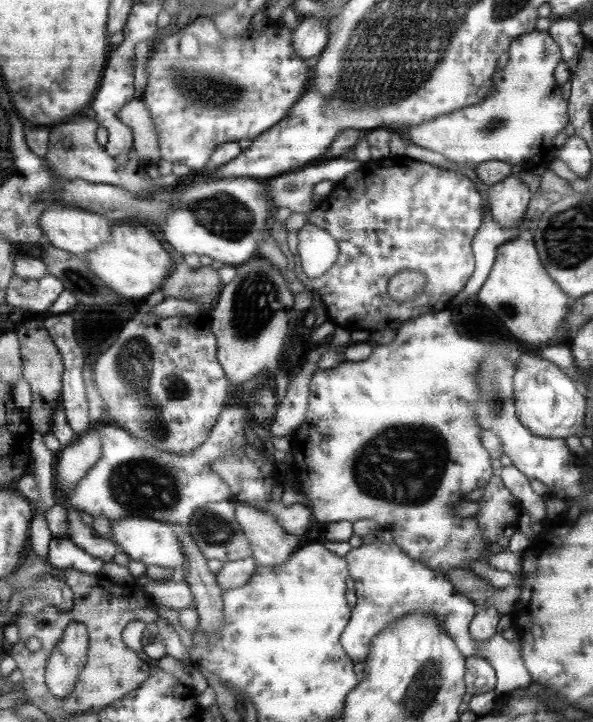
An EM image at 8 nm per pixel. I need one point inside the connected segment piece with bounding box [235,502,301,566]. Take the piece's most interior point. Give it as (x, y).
(272, 546)

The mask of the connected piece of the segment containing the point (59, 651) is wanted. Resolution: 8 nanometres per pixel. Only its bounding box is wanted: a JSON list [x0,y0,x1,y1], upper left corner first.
[46,623,88,698]

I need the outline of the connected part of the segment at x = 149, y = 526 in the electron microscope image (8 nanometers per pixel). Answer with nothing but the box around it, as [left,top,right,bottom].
[112,515,187,572]

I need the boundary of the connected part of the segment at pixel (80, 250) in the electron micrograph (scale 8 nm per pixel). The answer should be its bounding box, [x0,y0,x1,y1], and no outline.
[40,203,112,256]

